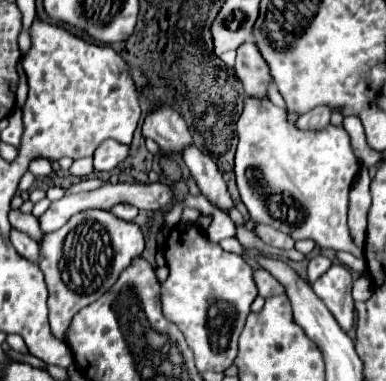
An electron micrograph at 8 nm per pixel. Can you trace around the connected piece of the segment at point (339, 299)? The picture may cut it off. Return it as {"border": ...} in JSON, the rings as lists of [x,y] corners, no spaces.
{"border":[[[334,263],[330,267],[330,273],[322,275],[314,285],[314,293],[326,303],[338,325],[348,333],[356,327],[356,307],[352,297],[352,273],[340,265]]]}

